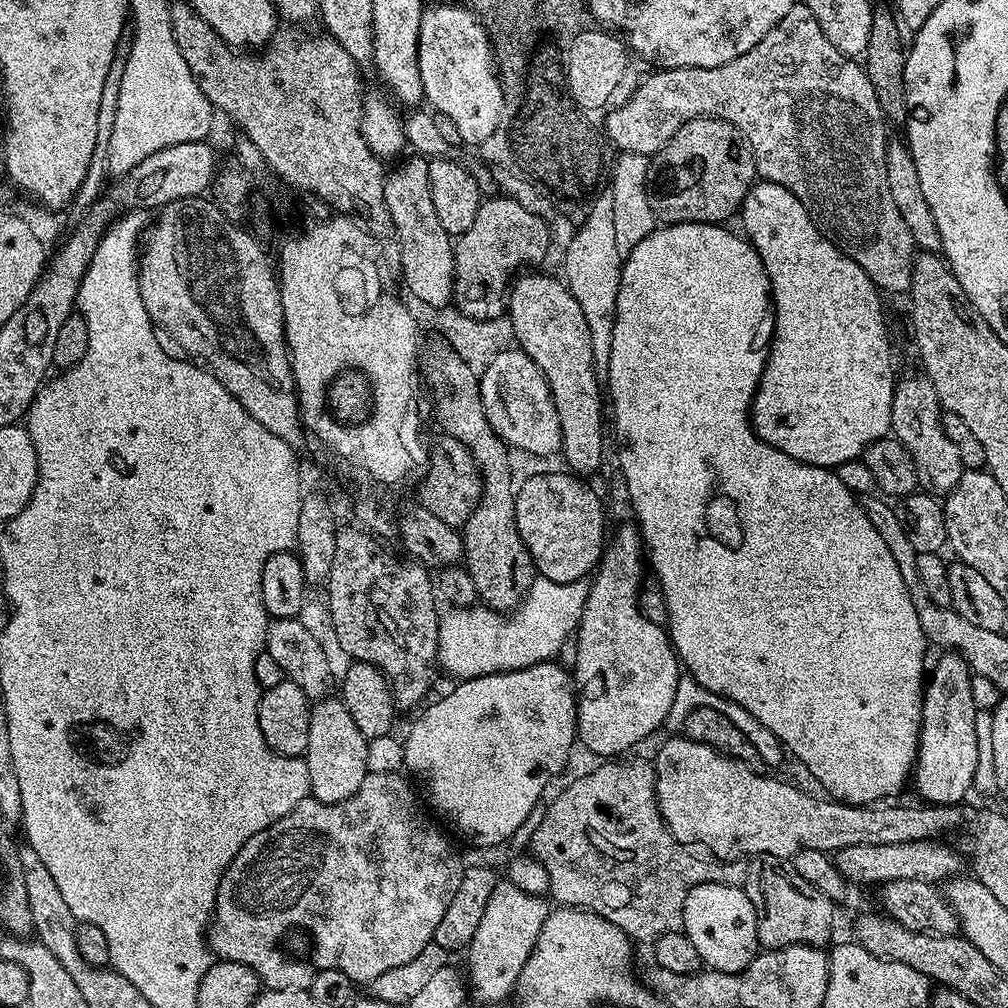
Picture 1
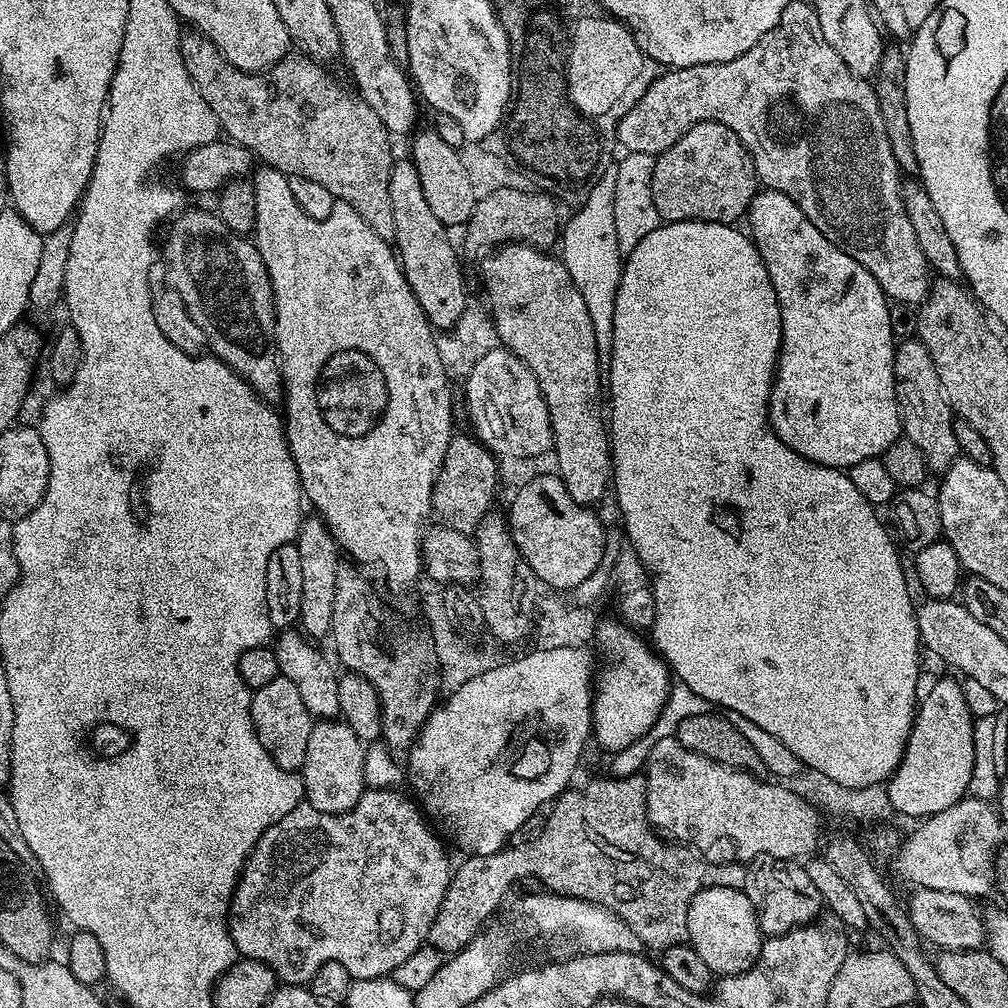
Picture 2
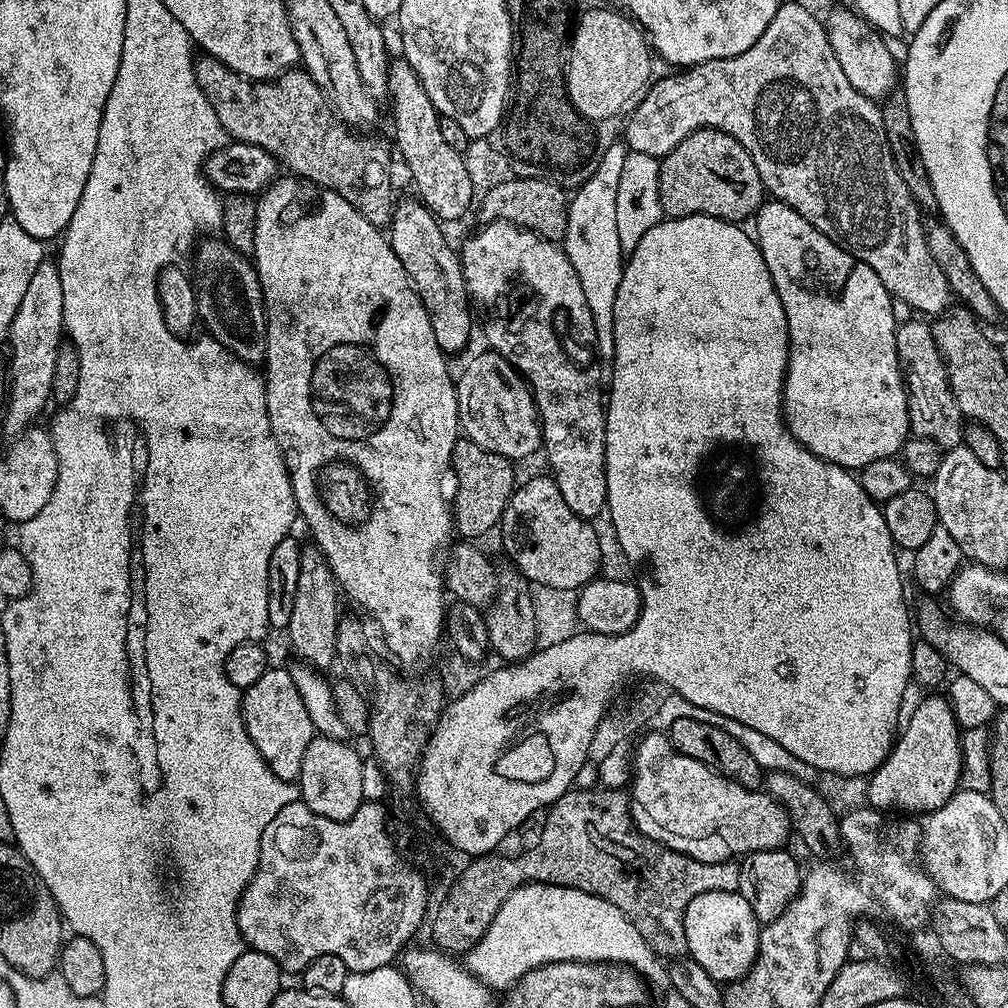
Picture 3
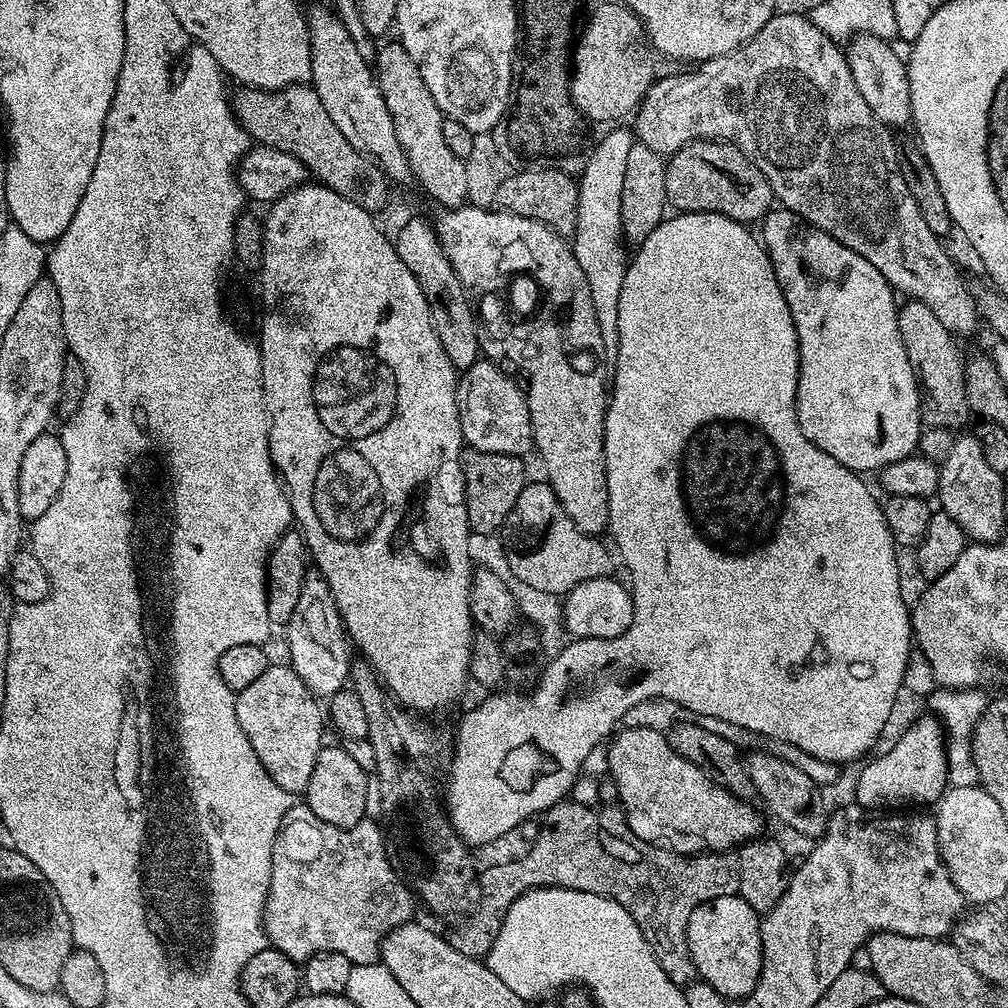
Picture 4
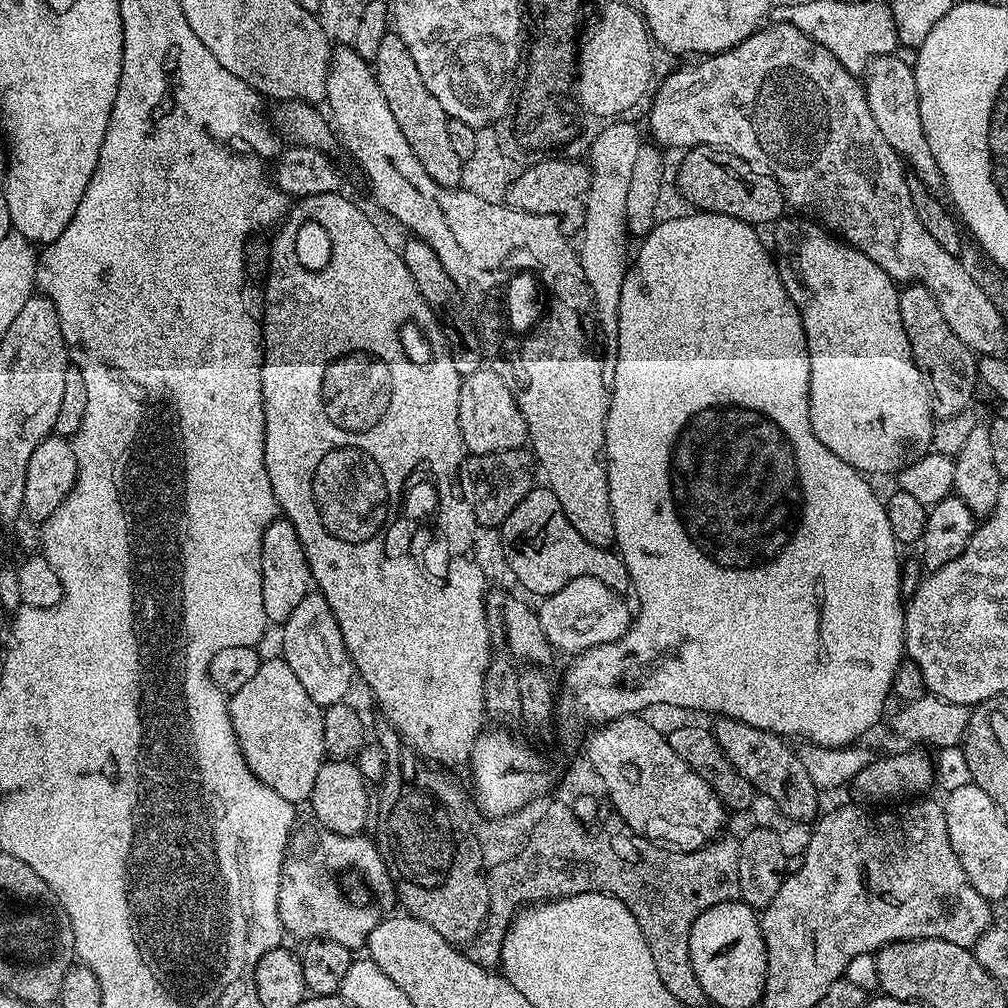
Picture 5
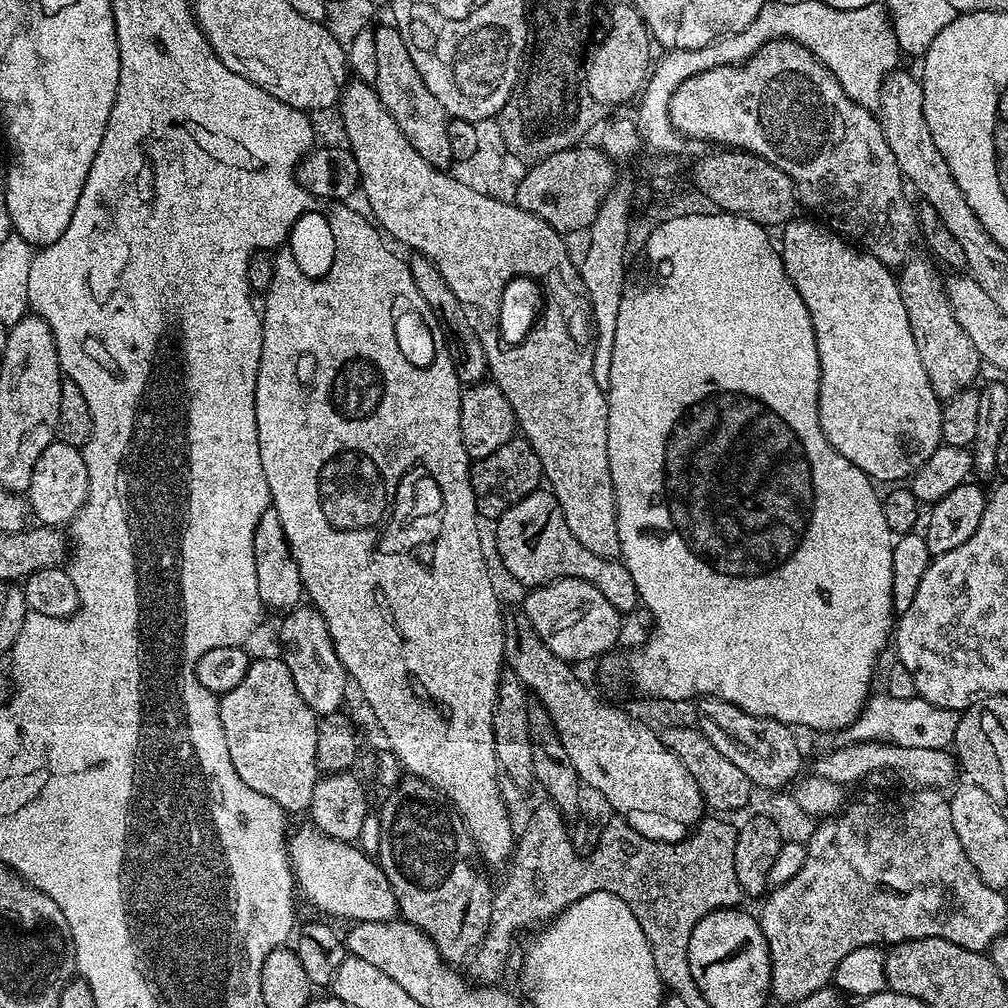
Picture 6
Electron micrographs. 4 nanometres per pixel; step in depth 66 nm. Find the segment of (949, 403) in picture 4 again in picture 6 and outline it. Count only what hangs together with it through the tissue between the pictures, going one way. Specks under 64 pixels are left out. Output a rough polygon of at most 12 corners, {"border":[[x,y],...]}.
{"border":[[937,265],[899,269],[918,358],[947,402],[977,383],[982,361],[954,318]]}

